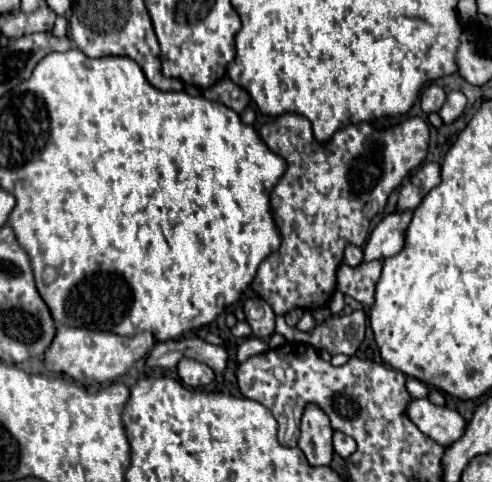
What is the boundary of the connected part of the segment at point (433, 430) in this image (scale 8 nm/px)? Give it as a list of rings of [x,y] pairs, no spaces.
[[[427,398],[407,404],[409,420],[429,438],[443,446],[451,446],[465,432],[465,420],[459,412],[447,406],[435,406]]]

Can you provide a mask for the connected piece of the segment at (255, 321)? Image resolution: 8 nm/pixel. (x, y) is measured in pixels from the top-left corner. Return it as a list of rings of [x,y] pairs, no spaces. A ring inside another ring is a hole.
[[[249,298],[249,300],[245,300],[243,310],[245,310],[247,324],[253,330],[253,336],[267,340],[275,332],[275,314],[265,300],[261,300],[261,298],[251,300]]]

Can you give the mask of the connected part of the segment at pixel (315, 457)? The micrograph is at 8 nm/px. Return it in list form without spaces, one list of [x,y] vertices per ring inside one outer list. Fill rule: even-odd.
[[[307,404],[301,418],[299,448],[307,456],[311,466],[327,466],[333,458],[331,444],[333,428],[327,414],[317,404]]]

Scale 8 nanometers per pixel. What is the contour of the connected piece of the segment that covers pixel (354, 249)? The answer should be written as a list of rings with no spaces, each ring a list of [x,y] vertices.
[[[347,244],[343,262],[345,262],[347,266],[359,266],[359,264],[363,262],[363,250],[361,250],[359,246],[355,246],[355,244]]]

